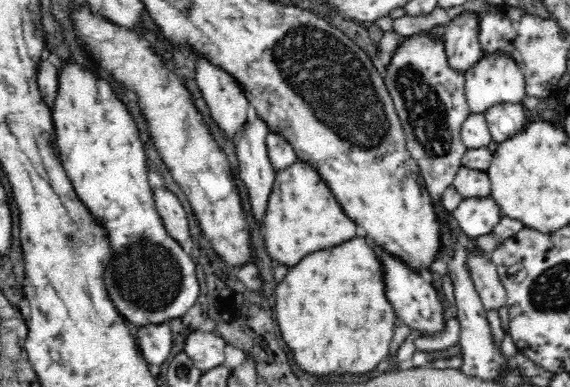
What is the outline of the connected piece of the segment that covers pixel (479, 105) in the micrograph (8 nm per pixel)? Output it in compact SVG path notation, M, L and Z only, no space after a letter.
M486 53L465 73L465 97L472 113L482 113L491 106L500 103L522 103L527 96L523 72L516 61L503 53Z

